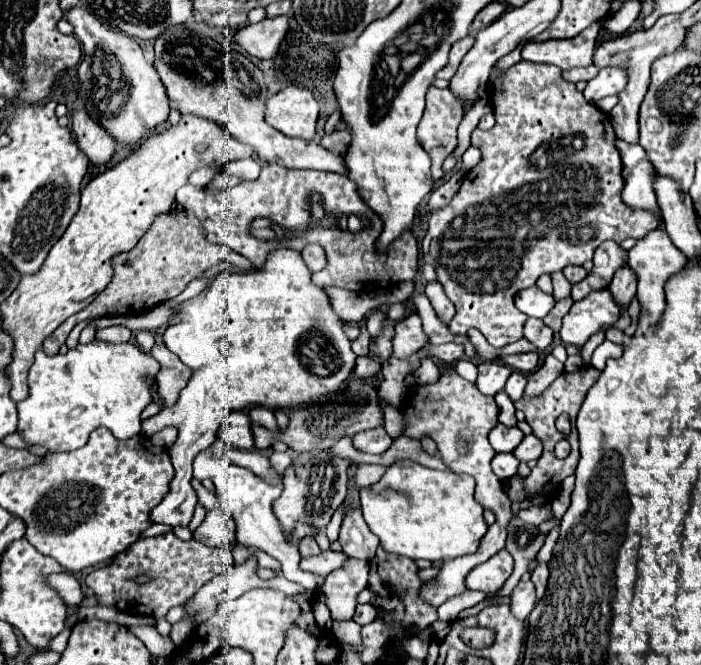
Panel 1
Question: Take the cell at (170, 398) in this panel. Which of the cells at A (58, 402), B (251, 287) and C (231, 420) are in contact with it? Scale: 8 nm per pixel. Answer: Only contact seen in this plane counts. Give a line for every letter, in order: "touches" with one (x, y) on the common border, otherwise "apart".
A: touches (159, 370)
B: touches (179, 393)
C: apart

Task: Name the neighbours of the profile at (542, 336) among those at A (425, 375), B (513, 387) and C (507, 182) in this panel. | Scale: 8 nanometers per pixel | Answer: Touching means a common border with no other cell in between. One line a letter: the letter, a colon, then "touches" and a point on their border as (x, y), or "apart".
A: apart
B: apart
C: touches (523, 328)

